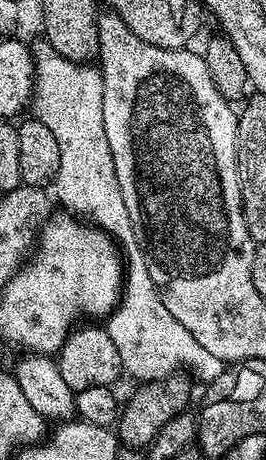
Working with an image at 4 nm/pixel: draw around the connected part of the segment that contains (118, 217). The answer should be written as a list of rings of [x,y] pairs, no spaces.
[[[40,43],[34,46],[35,58],[35,92],[31,94],[30,108],[35,108],[34,120],[45,123],[53,136],[57,138],[57,147],[61,147],[61,163],[57,167],[57,175],[53,182],[53,193],[61,204],[67,207],[66,212],[90,223],[94,228],[102,229],[117,242],[121,250],[122,260],[125,262],[125,276],[123,278],[123,292],[119,304],[110,317],[106,318],[105,328],[110,339],[113,339],[118,354],[121,355],[123,372],[129,378],[136,377],[136,382],[165,381],[176,374],[184,365],[192,369],[203,383],[217,380],[223,373],[225,362],[217,359],[217,355],[209,355],[173,315],[169,315],[169,307],[159,294],[159,288],[153,283],[153,275],[149,275],[149,267],[145,263],[145,255],[137,243],[137,235],[133,231],[133,223],[129,223],[129,211],[125,211],[125,202],[121,199],[121,187],[117,187],[117,175],[113,171],[113,155],[109,155],[109,139],[105,139],[105,119],[103,118],[103,74],[98,68],[89,63],[70,61],[49,44]]]

